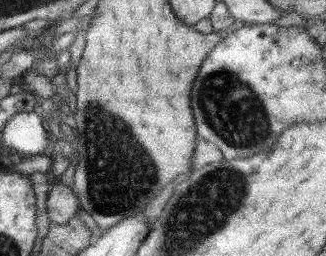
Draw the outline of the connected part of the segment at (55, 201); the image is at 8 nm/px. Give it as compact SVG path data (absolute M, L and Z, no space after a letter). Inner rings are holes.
M57 181L50 188L46 202L50 222L67 224L75 216L79 209L79 199L75 192L71 191L61 181Z

